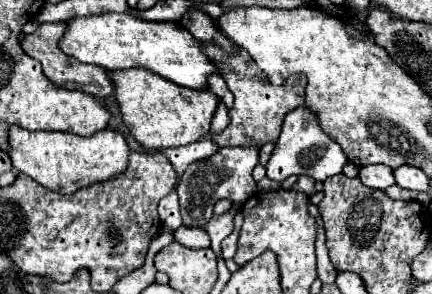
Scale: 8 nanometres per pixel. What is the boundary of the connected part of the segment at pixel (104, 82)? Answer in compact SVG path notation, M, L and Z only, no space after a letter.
M56 22L56 24L40 24L38 30L34 34L28 34L22 38L20 46L22 50L38 60L42 64L42 70L44 74L48 76L48 80L52 80L56 86L62 86L62 88L76 88L76 90L82 90L82 92L88 92L88 94L94 94L98 98L106 98L106 96L112 96L114 92L114 84L108 76L108 72L104 72L104 68L100 66L92 66L92 64L82 64L78 60L72 60L70 56L64 56L62 50L58 48L58 40L62 38L66 26L64 22Z

